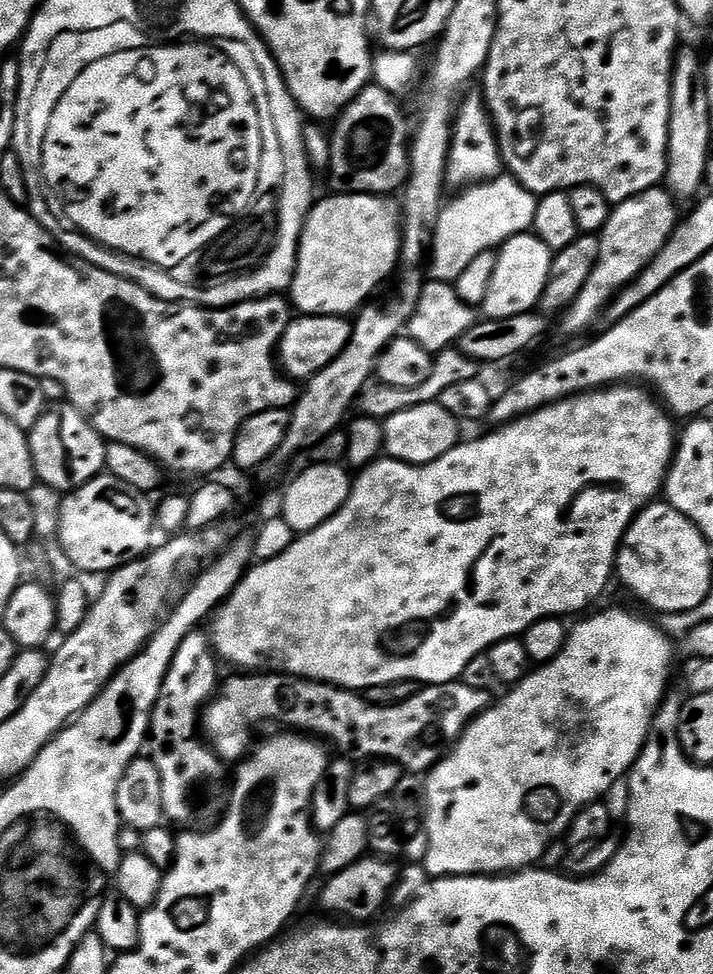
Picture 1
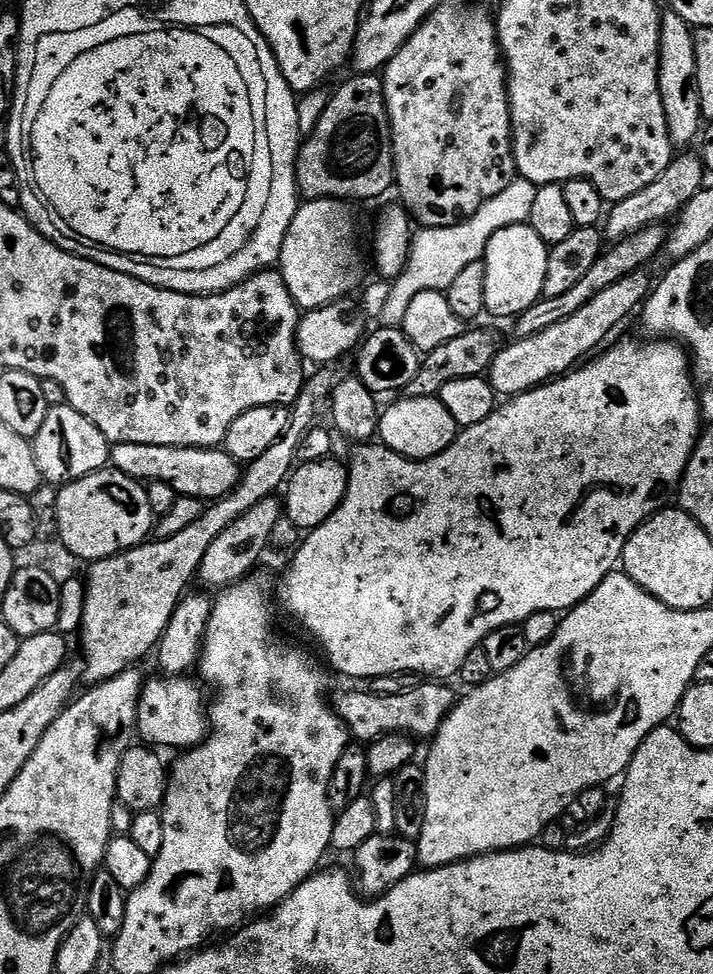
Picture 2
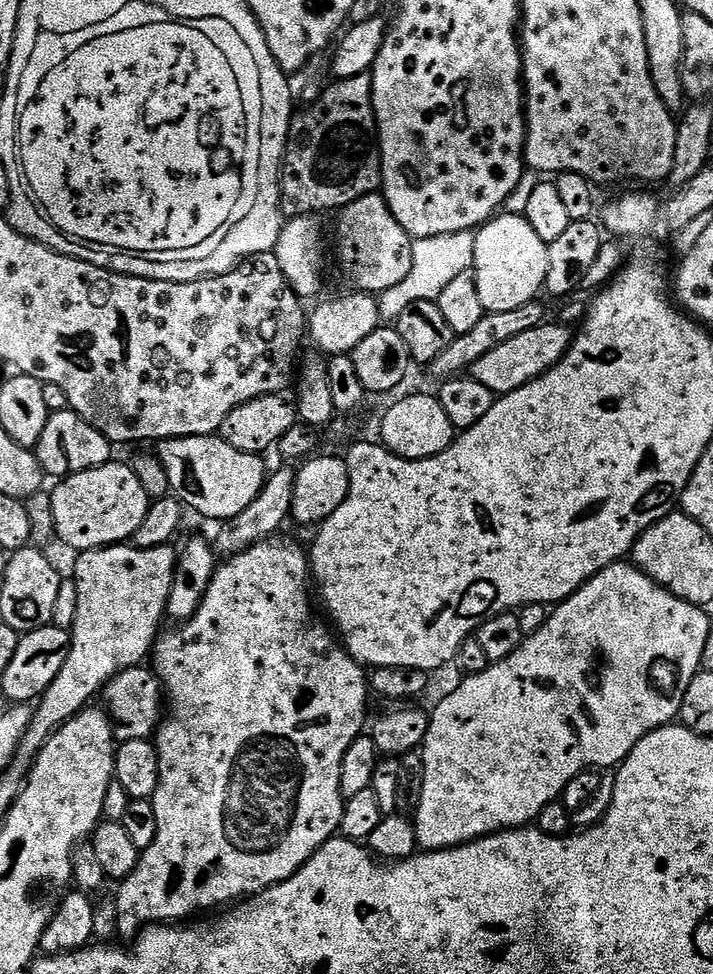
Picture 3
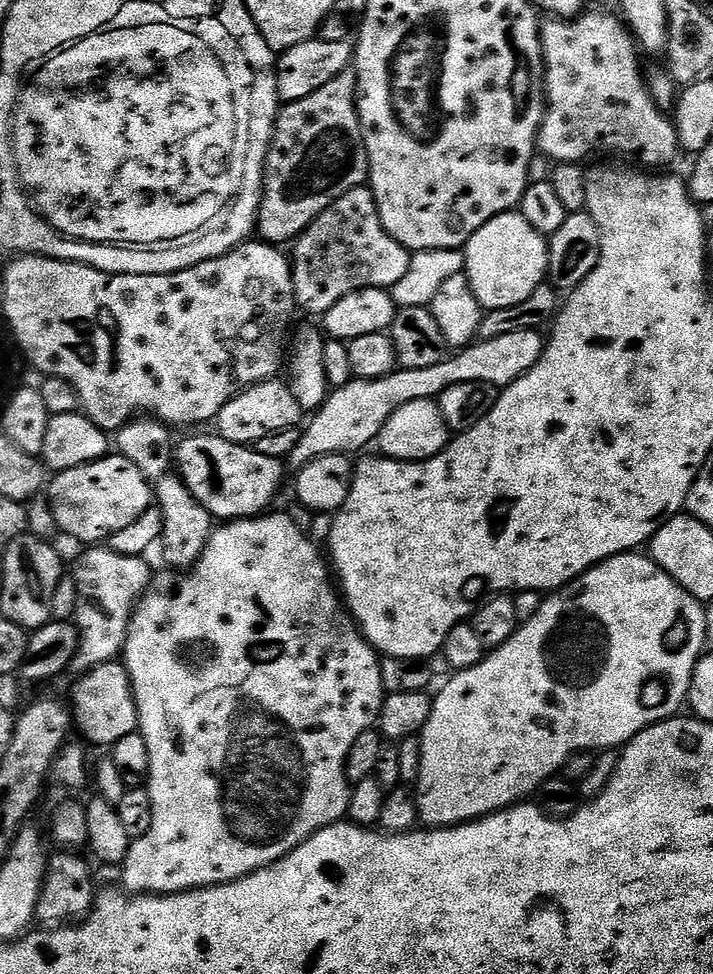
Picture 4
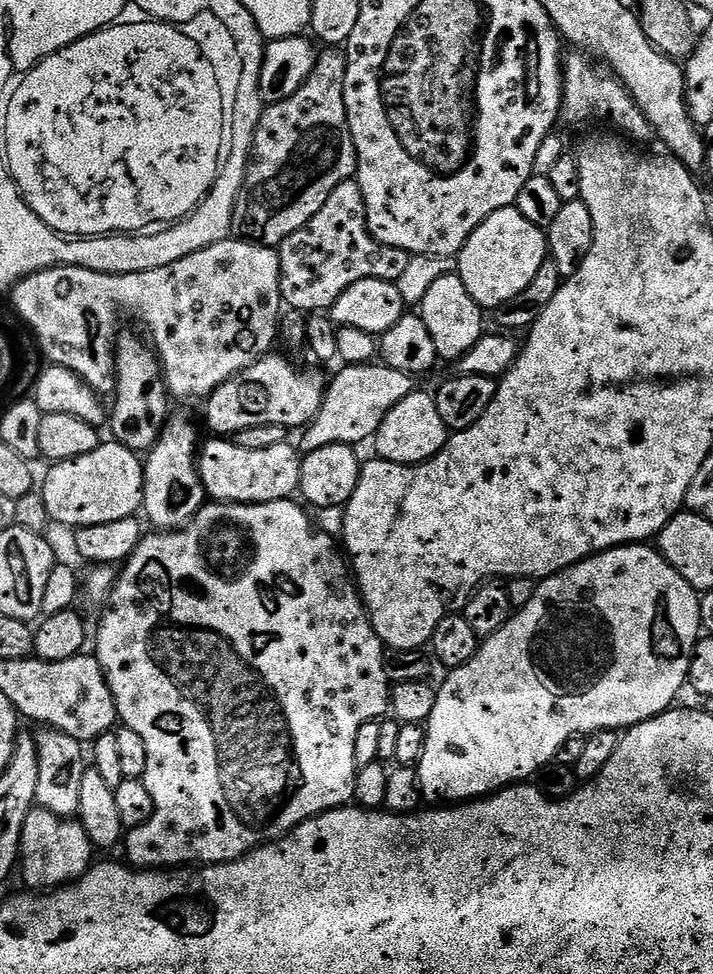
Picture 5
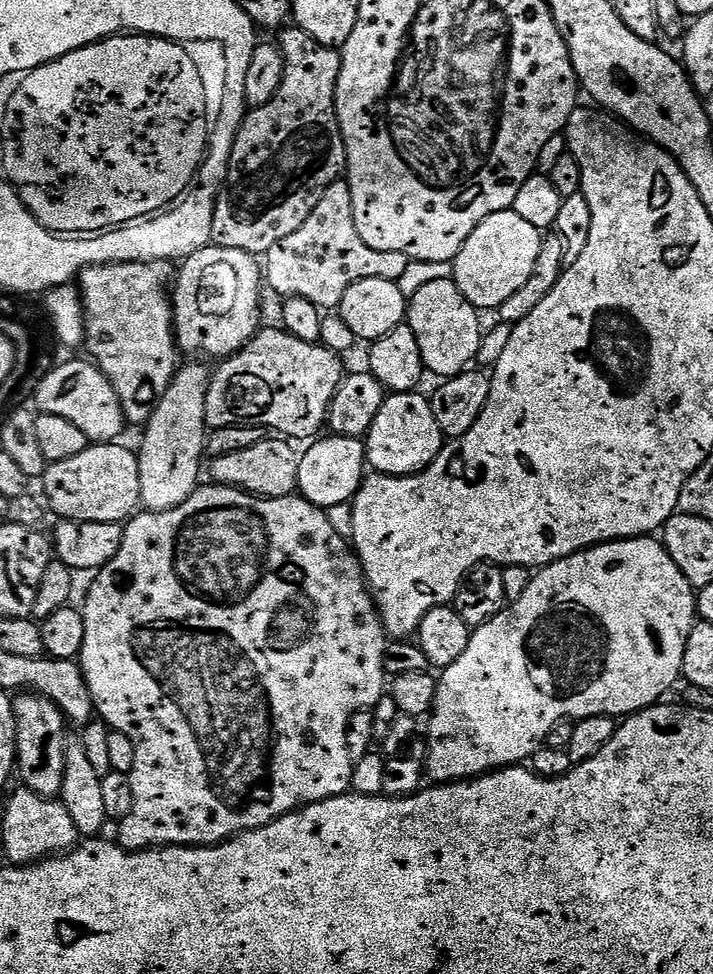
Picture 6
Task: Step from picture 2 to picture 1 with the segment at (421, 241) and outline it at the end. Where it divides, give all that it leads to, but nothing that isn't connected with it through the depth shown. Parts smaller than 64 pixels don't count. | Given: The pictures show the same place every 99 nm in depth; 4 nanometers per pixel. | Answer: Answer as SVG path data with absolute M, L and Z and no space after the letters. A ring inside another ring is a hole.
M508 174L473 184L457 196L460 196L457 200L449 199L445 203L438 218L430 257L430 276L436 282L454 282L478 254L499 249L512 236L527 233L534 222L538 199Z

